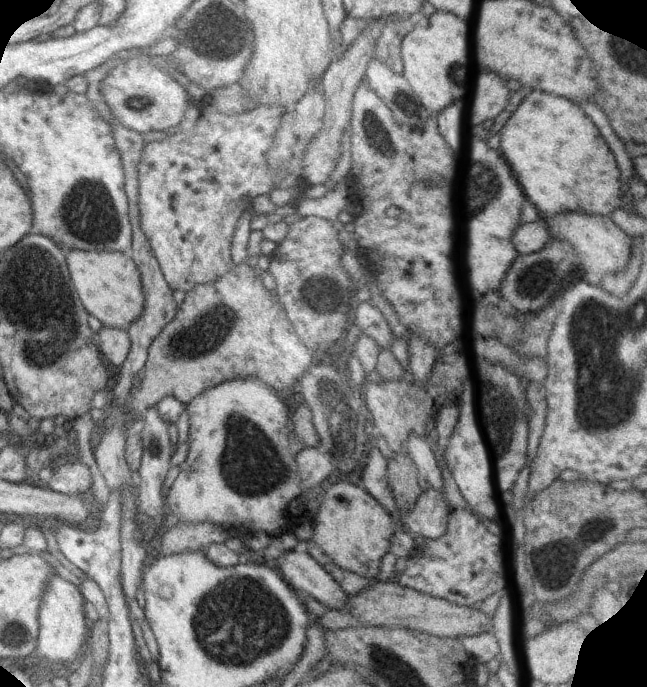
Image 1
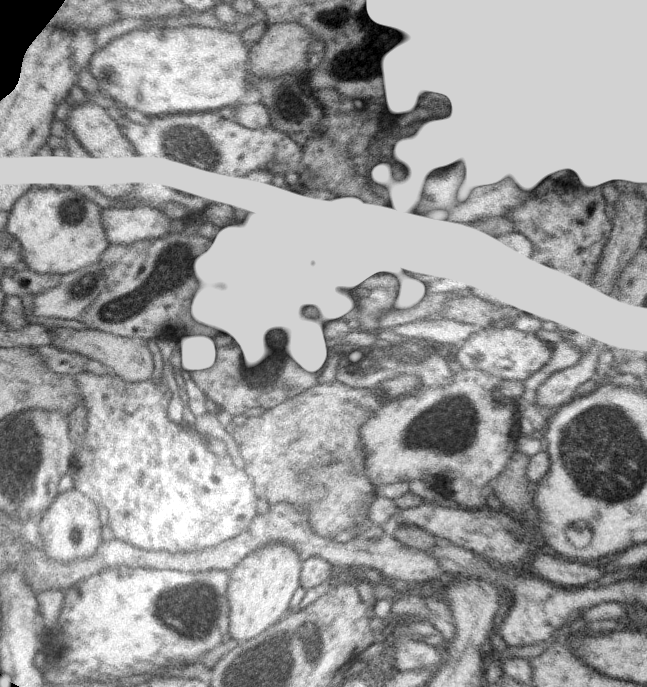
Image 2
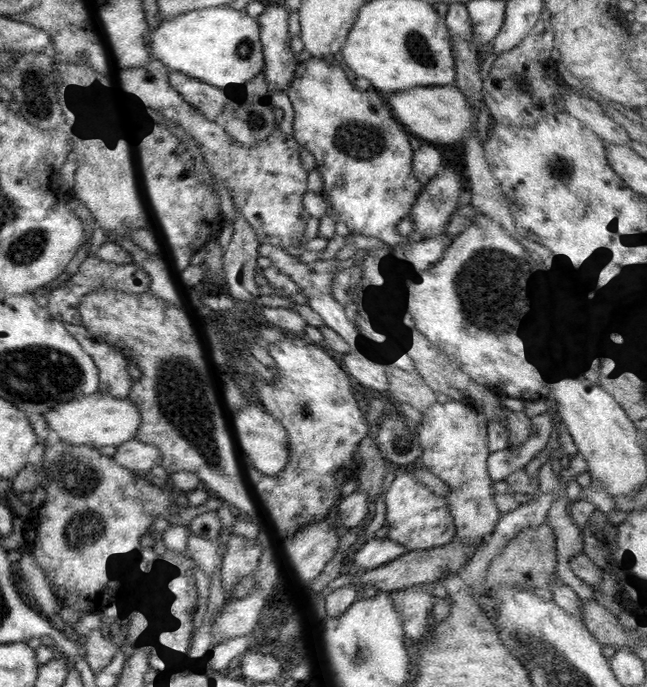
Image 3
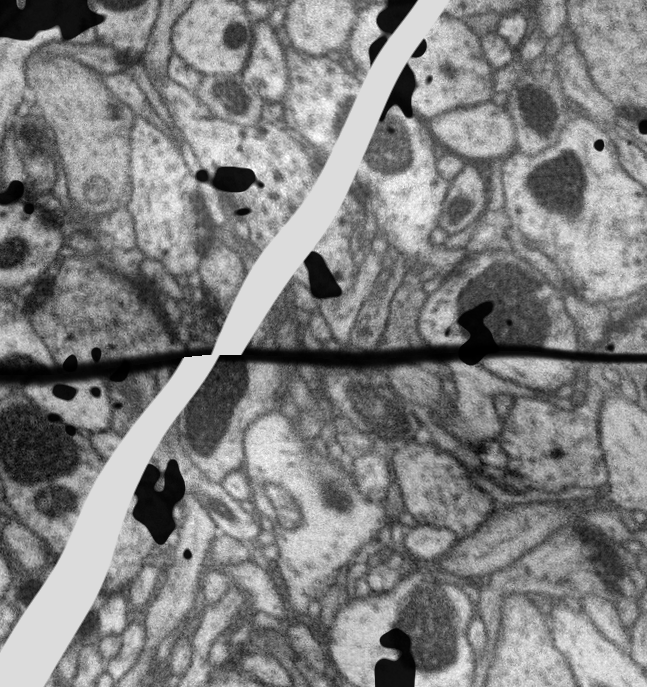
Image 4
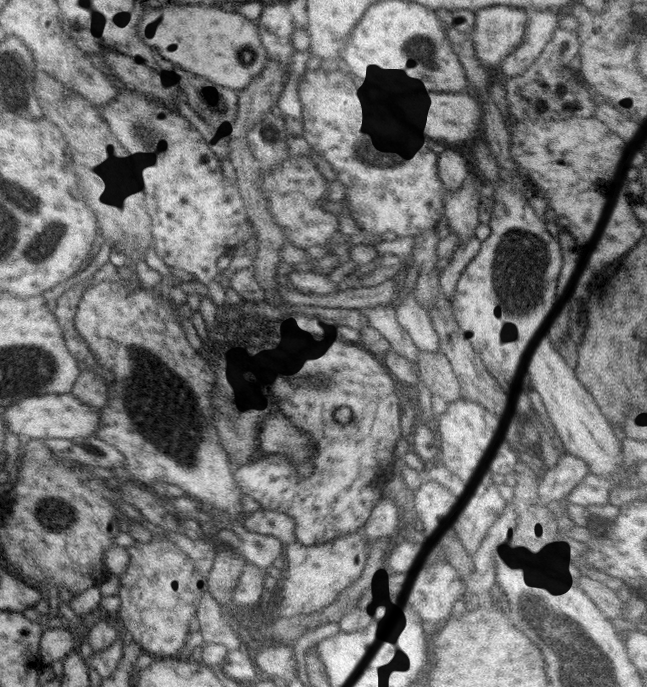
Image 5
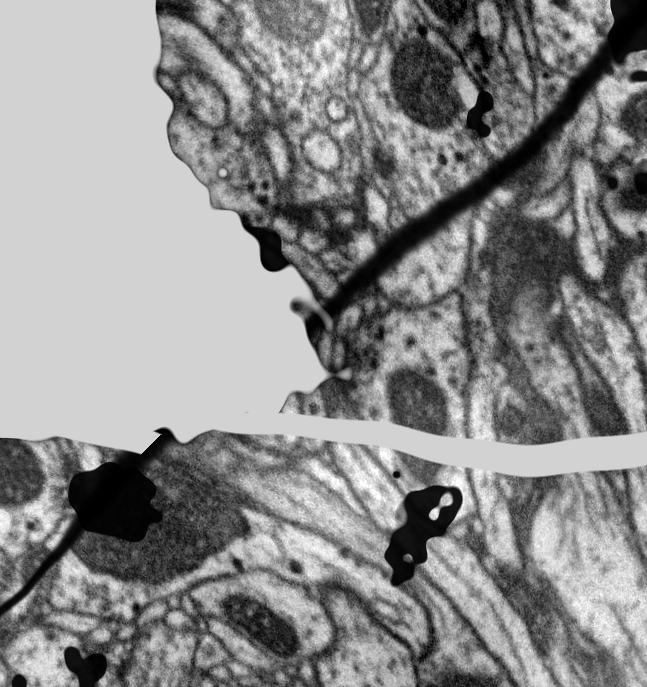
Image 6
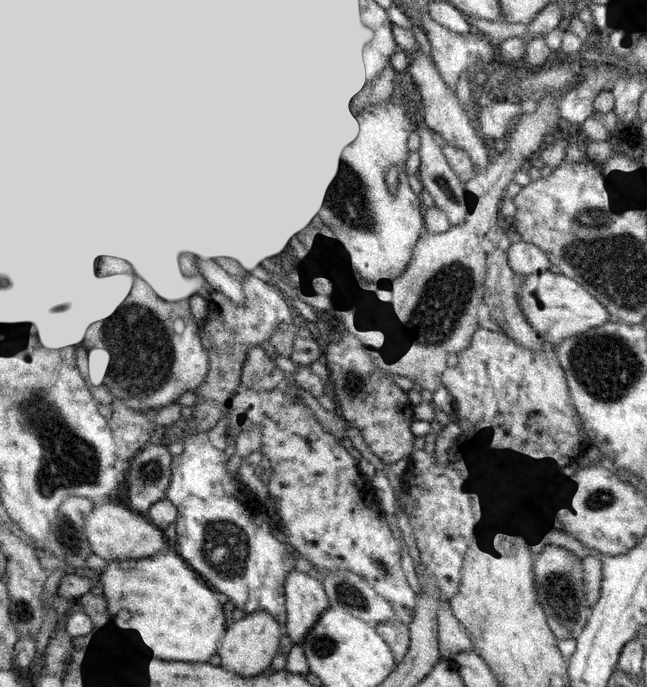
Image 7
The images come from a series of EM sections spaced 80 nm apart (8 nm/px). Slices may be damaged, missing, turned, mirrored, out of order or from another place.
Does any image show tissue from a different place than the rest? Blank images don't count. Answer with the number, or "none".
6

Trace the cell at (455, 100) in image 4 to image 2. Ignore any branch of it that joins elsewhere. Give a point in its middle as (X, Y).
(189, 70)

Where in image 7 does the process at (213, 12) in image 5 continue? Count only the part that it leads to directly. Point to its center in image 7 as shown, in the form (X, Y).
(347, 654)

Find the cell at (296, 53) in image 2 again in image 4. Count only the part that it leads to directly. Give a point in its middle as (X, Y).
(485, 131)

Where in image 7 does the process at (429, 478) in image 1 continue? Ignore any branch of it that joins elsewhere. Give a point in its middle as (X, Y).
(218, 280)

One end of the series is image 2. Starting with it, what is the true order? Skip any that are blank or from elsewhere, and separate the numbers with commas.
2, 1, 7, 4, 3, 5

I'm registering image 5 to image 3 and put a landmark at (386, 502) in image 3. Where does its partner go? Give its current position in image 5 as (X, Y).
(420, 503)

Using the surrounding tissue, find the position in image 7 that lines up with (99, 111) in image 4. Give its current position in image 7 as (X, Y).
(495, 625)

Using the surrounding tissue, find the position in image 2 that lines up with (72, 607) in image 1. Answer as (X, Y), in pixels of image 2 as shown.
(598, 645)

